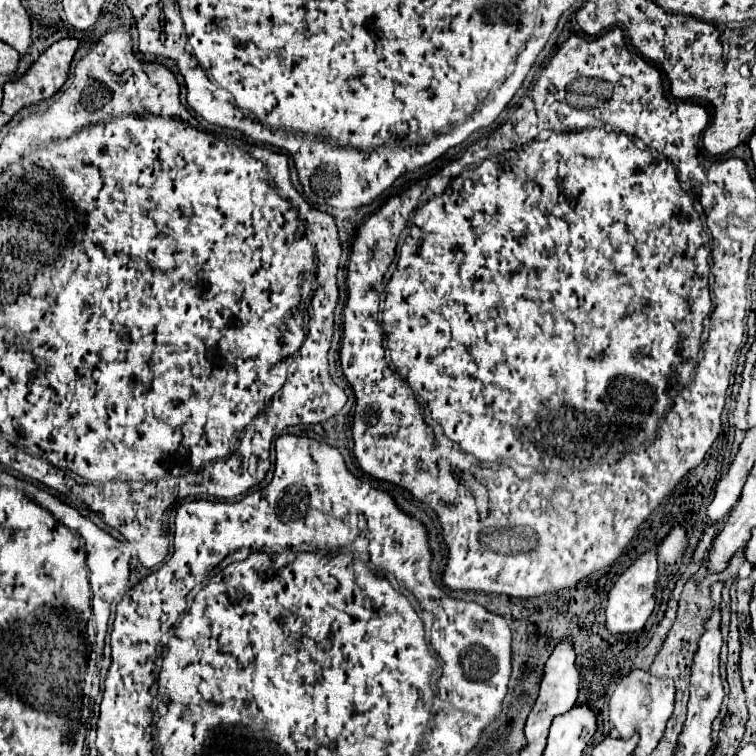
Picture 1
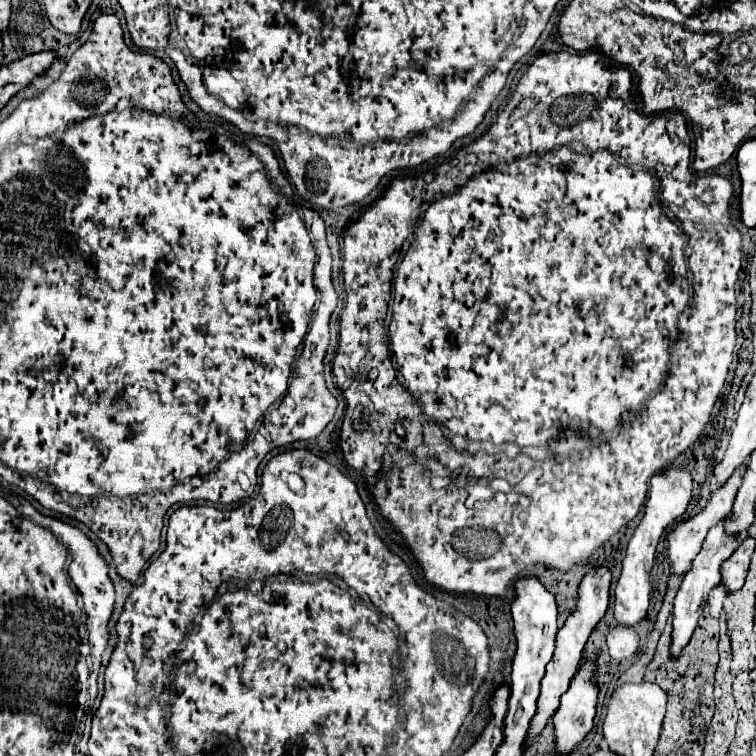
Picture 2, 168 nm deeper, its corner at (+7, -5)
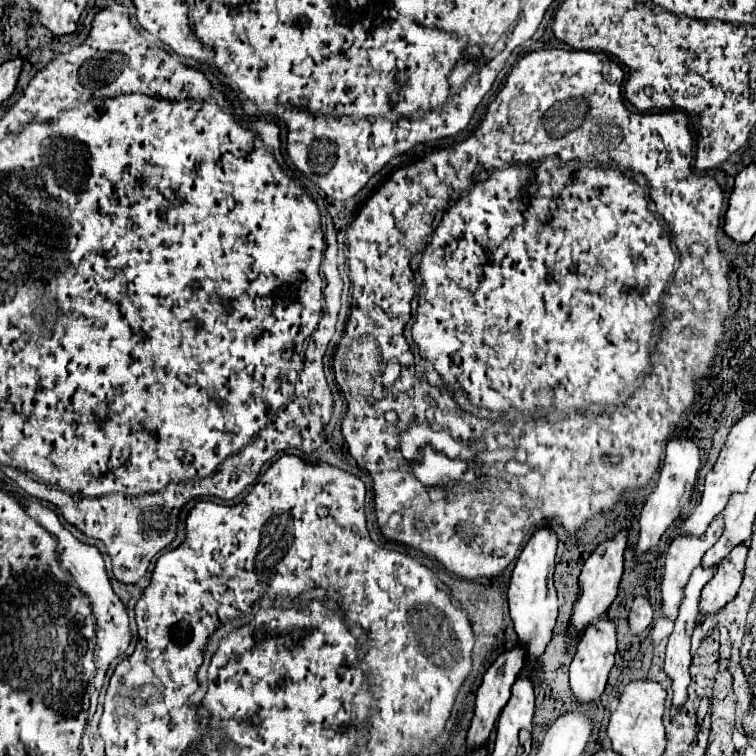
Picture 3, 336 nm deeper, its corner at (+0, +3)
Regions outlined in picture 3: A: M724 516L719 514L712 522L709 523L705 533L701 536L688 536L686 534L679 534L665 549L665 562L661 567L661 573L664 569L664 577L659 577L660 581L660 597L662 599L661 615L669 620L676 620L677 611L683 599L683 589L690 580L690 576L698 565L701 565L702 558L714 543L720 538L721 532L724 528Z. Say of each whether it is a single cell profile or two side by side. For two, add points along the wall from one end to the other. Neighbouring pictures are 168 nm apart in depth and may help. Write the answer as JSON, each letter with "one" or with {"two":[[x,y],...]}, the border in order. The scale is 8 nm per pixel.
{"A":"one"}

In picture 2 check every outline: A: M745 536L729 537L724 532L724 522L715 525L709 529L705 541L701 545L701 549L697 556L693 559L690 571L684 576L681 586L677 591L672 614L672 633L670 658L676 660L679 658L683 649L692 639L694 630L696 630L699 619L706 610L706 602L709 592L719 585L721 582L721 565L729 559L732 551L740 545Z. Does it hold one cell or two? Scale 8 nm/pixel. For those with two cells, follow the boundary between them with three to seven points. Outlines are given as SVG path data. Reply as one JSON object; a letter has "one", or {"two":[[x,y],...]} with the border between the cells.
{"A":"one"}

